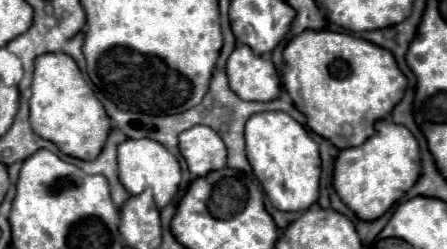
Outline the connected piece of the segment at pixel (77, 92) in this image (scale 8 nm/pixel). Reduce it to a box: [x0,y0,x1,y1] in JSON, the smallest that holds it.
[30,54,110,160]

